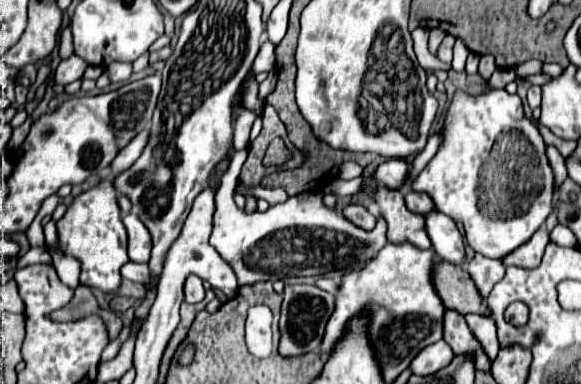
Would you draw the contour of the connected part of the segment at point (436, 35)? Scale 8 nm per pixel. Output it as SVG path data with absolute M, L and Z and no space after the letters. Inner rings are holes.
M432 28L432 30L430 30L430 42L428 42L428 48L430 48L430 52L432 52L434 56L438 54L438 44L442 44L444 36L446 36L446 32L440 30L440 28Z

